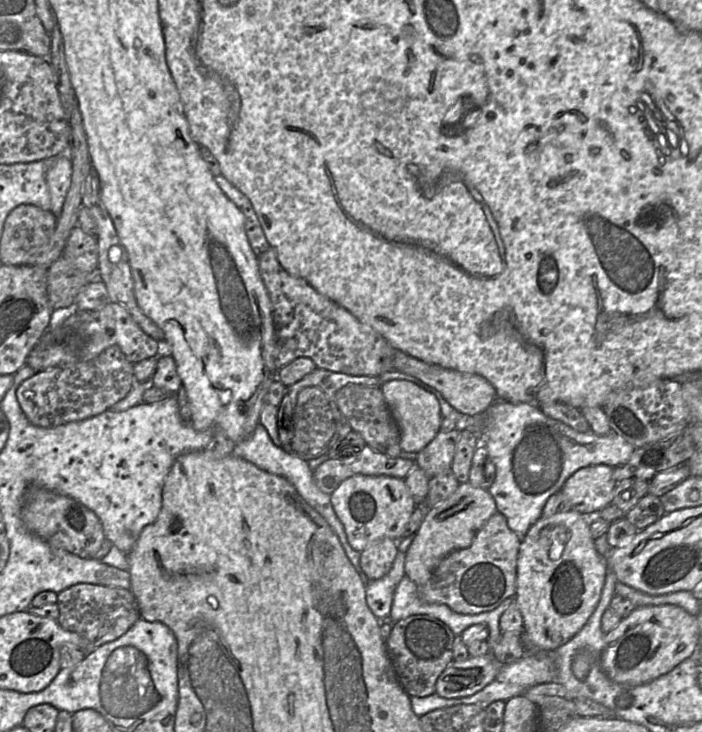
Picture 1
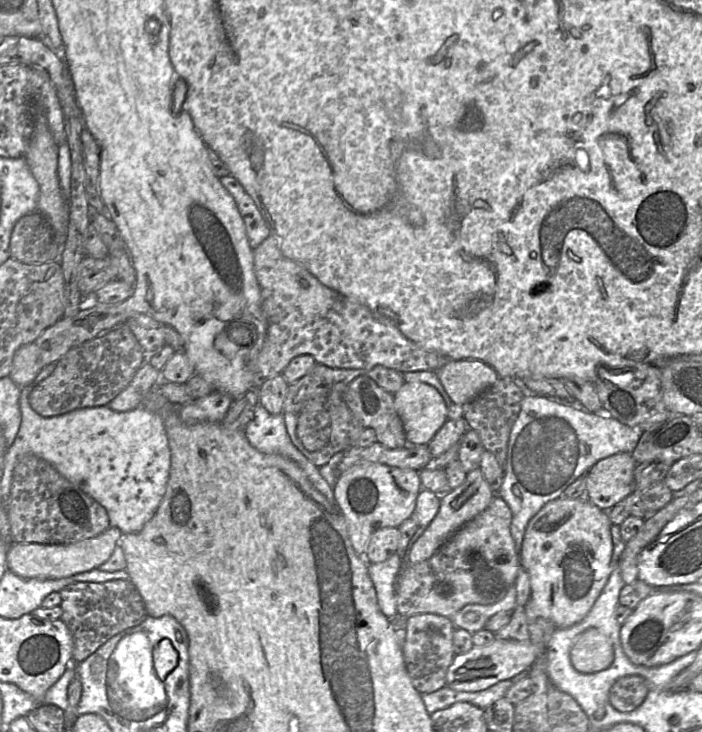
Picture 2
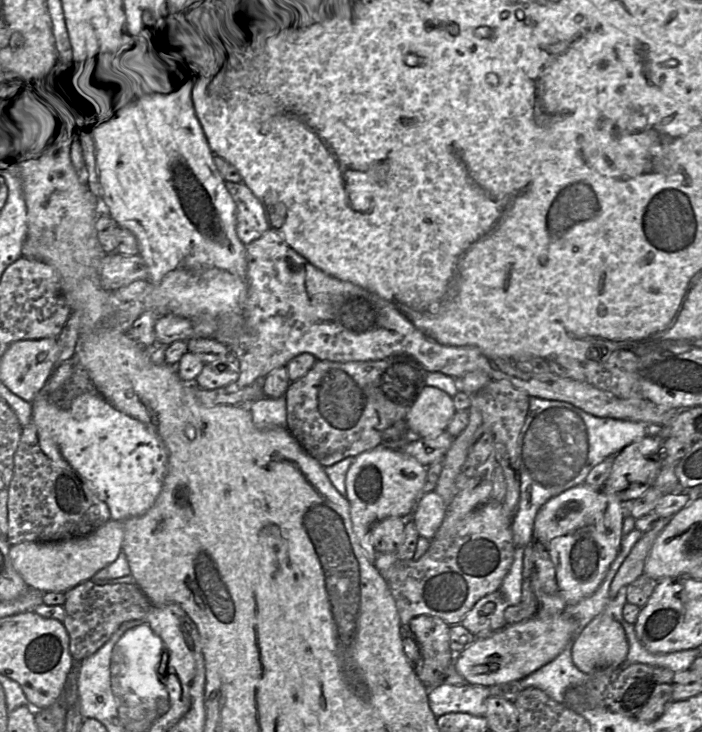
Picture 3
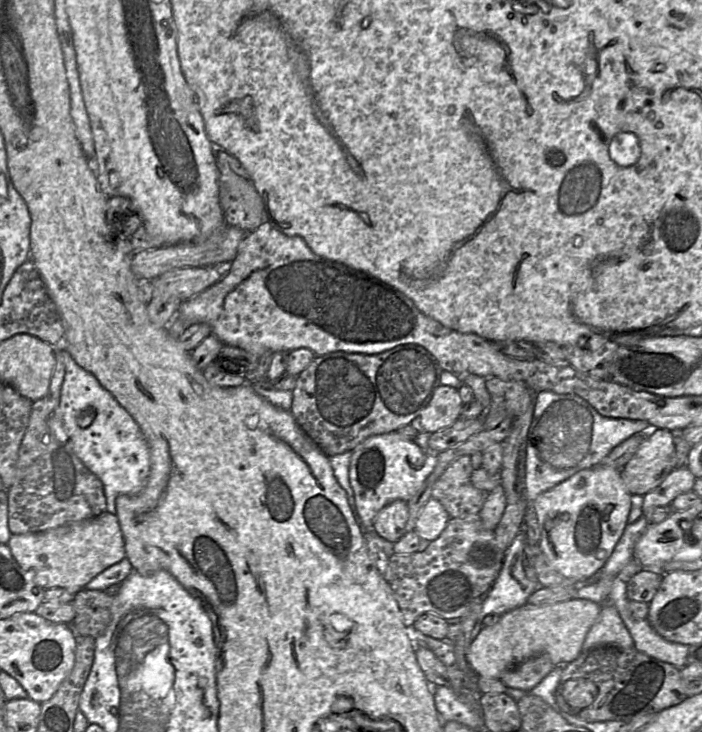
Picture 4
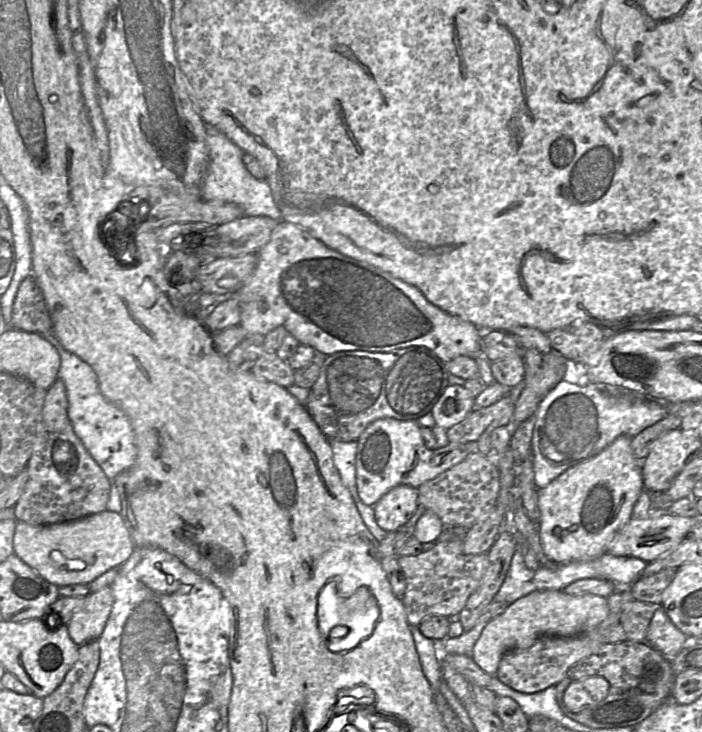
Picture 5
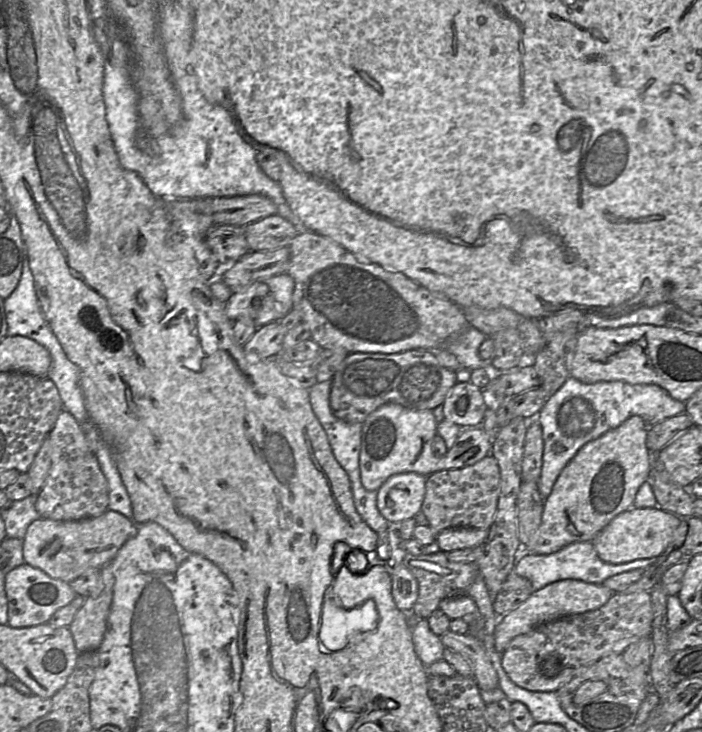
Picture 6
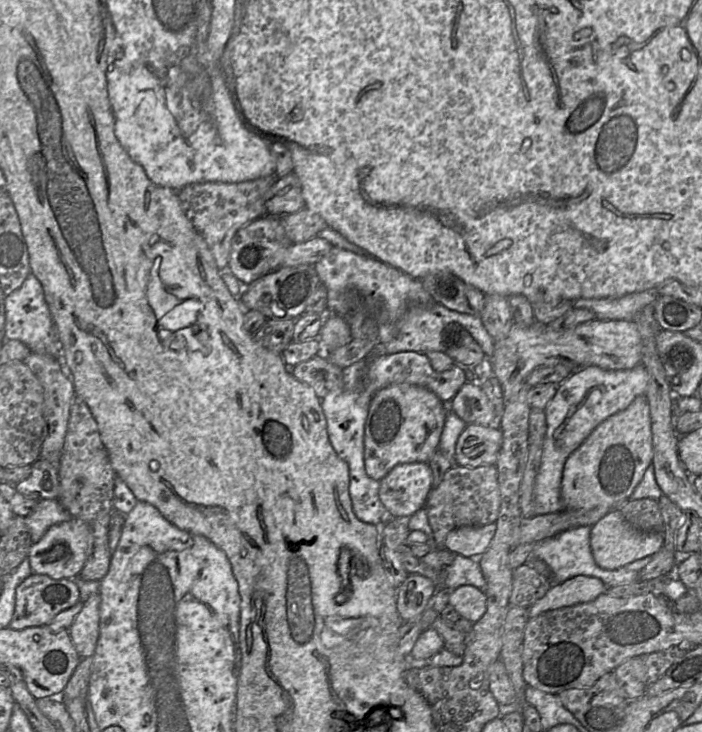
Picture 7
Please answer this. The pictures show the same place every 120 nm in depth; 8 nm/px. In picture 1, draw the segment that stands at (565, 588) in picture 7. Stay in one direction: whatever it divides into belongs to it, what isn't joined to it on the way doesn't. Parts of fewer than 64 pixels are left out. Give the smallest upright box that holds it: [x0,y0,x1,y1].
[435,653,503,699]

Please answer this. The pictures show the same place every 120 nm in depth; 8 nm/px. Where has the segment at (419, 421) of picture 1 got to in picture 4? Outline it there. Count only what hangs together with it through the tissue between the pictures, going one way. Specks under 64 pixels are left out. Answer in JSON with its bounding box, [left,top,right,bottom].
[419,385,462,434]

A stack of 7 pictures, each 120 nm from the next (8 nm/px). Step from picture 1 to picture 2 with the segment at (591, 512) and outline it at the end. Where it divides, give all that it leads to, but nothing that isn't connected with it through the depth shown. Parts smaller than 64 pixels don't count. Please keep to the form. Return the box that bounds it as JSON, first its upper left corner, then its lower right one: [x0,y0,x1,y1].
[586,453,637,511]

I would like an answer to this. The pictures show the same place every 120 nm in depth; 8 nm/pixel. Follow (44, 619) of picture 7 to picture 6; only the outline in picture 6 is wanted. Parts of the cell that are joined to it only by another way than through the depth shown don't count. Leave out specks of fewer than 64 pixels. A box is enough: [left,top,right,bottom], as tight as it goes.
[4,563,76,628]

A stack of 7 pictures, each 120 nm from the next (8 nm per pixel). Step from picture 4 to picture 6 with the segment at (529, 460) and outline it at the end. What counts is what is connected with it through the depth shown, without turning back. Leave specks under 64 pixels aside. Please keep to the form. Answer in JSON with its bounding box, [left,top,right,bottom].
[535,376,685,500]

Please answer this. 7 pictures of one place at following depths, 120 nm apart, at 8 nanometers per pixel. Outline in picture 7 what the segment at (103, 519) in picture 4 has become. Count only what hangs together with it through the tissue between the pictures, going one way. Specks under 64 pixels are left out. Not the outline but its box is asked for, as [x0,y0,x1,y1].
[28,518,92,579]

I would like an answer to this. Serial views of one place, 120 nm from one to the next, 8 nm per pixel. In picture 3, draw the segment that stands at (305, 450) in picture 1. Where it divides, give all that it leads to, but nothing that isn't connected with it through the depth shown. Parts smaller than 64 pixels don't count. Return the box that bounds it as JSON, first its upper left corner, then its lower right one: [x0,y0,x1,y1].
[285,356,426,467]

